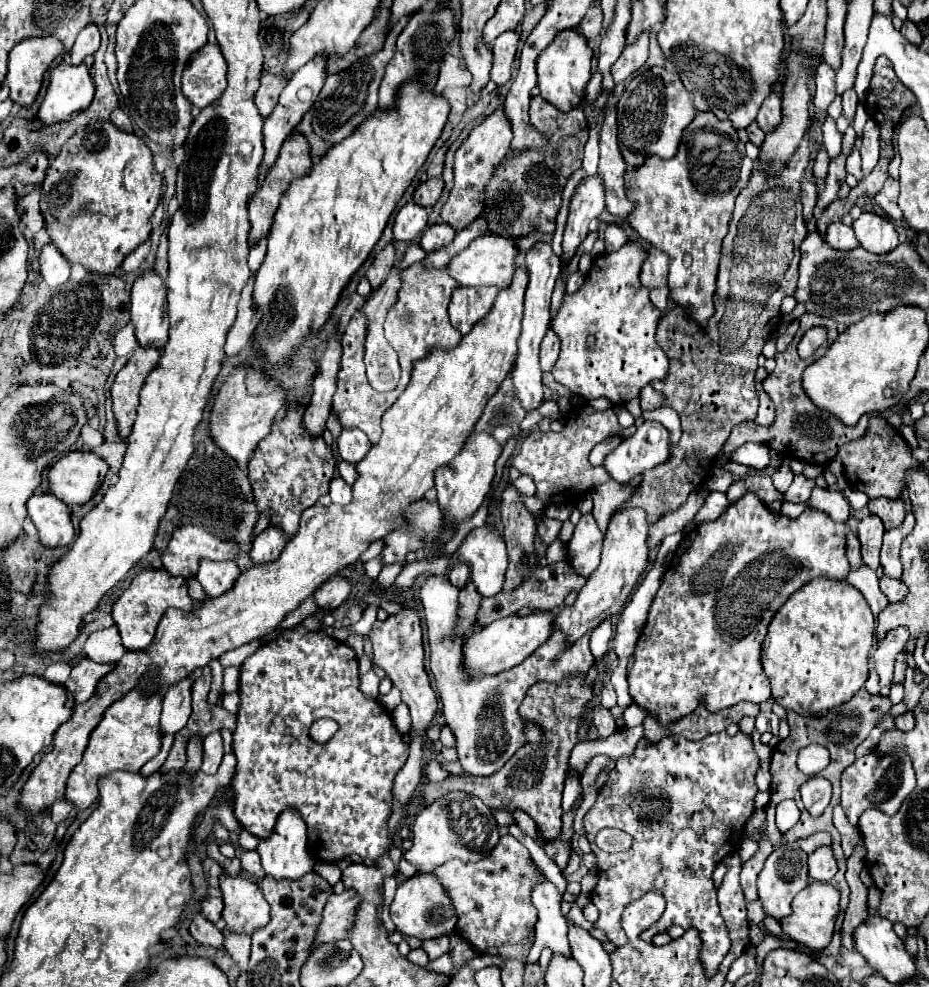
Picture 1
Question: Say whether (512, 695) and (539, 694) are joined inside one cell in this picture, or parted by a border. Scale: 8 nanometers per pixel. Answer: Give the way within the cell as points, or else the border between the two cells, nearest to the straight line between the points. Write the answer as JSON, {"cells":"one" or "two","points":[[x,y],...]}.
{"cells":"two","points":[[528,723],[522,716],[519,716],[518,709],[521,702],[525,699],[527,690],[531,686],[540,681],[560,682],[574,675],[586,674]]}

